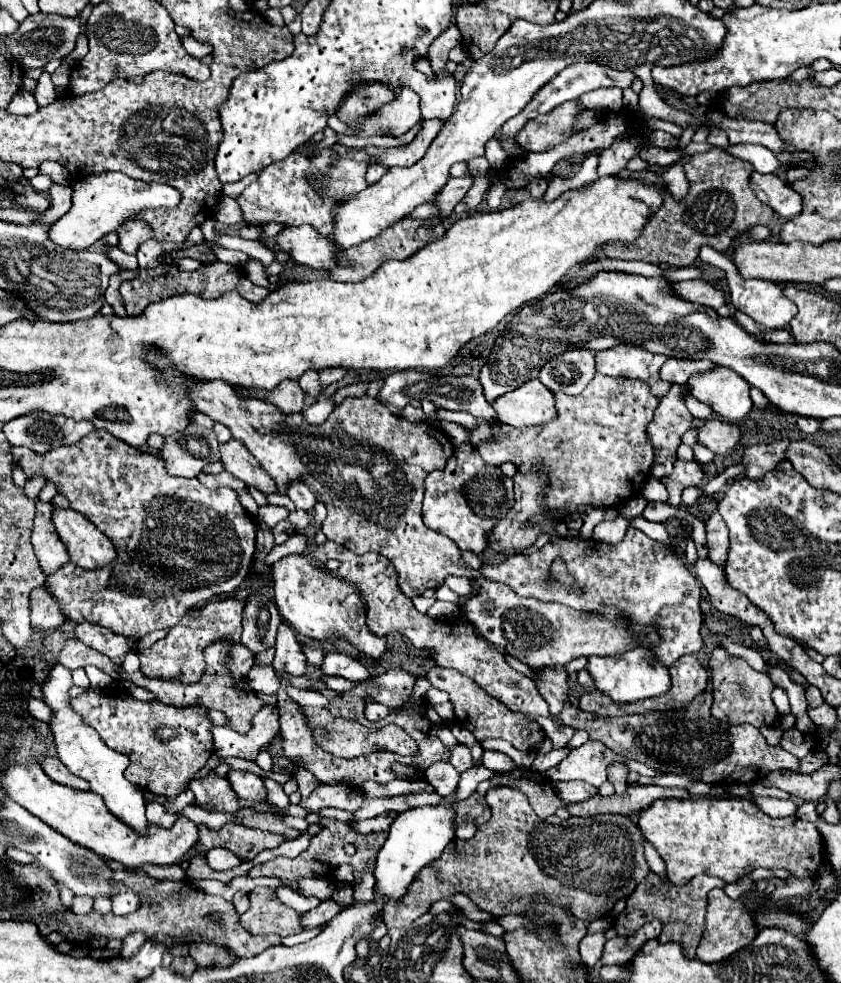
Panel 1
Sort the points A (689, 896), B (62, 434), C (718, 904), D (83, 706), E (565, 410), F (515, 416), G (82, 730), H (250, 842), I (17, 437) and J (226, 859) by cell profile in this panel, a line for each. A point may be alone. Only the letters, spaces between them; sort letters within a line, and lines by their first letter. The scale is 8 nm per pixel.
A
B I
C
D
E
F
G
H
J

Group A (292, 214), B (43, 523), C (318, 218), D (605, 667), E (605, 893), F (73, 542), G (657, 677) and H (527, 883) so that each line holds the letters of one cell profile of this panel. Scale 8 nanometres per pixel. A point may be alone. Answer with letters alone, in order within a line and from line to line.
A C
B
D G
E H
F

